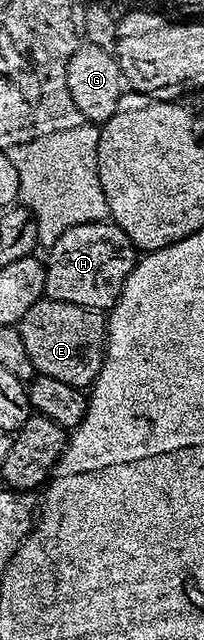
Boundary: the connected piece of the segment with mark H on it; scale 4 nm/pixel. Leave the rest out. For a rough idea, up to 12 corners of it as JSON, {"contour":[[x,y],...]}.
{"contour":[[112,220],[67,228],[44,297],[102,312],[139,251]]}

